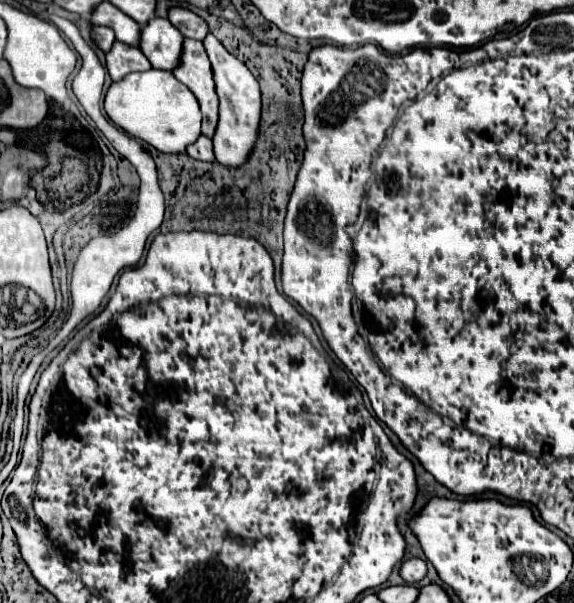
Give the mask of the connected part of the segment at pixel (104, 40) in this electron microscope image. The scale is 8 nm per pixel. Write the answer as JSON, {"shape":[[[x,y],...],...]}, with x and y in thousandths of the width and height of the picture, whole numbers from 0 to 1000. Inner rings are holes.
{"shape":[[[162,43],[159,50],[159,63],[162,70],[169,73],[169,80],[176,80],[179,86],[186,86],[200,66],[200,56],[193,46],[183,46],[183,43]]]}

